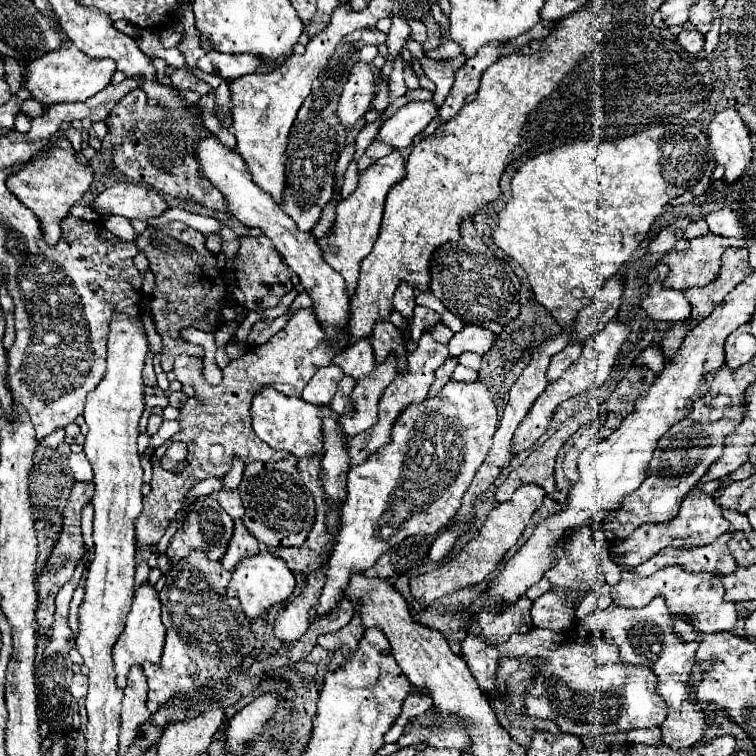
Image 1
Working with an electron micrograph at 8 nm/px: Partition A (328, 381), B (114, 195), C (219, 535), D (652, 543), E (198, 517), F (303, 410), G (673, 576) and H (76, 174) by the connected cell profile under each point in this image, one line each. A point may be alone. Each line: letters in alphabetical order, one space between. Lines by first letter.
A
B
C E
D
F
G
H

